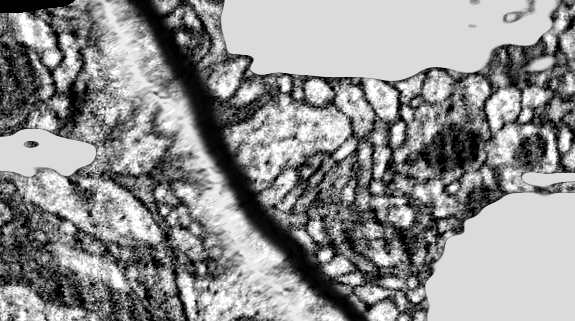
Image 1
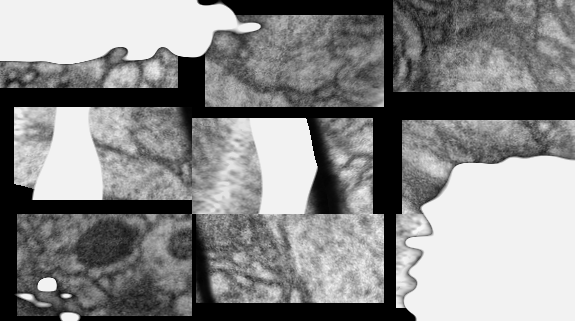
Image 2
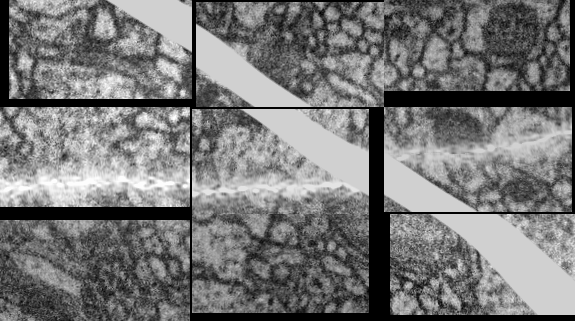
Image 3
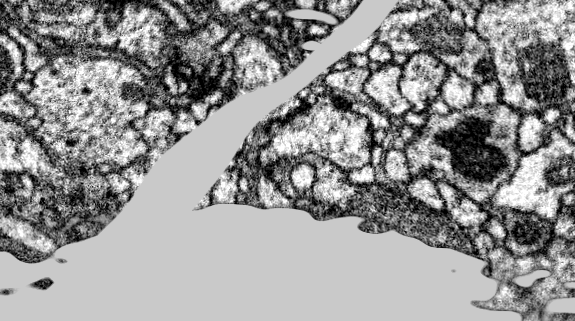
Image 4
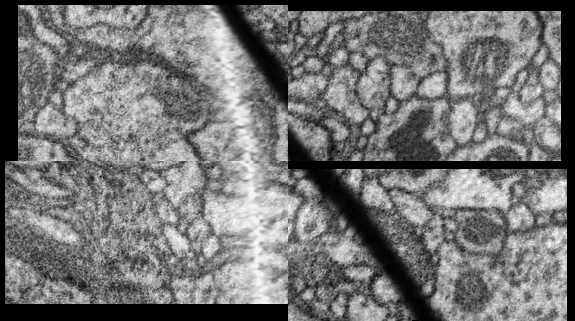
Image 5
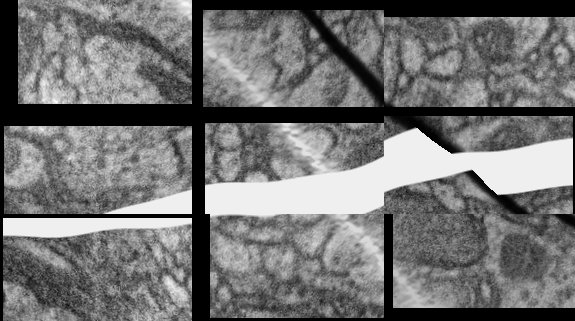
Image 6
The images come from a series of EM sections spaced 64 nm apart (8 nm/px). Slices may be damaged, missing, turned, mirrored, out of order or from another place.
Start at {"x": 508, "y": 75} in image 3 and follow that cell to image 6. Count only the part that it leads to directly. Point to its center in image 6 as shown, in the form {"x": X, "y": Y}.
{"x": 470, "y": 102}

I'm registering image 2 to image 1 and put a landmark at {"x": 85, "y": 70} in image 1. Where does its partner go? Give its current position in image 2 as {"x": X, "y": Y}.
{"x": 439, "y": 65}

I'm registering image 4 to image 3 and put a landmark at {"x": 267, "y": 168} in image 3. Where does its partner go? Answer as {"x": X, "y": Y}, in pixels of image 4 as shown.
{"x": 304, "y": 155}

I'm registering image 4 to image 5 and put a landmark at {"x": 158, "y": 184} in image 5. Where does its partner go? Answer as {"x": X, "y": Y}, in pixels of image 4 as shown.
{"x": 117, "y": 184}

